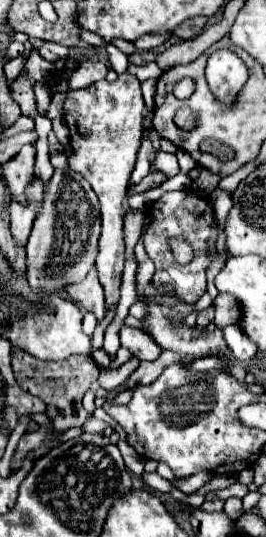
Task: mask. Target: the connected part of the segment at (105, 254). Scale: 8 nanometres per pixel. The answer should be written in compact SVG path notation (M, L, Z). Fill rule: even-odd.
M121 74L115 82L99 80L87 88L81 90L71 90L69 82L65 78L59 78L53 84L55 92L65 94L65 104L63 104L63 122L69 128L69 146L71 146L71 156L69 156L69 168L77 170L83 174L85 180L93 186L93 190L99 196L101 204L101 218L103 218L103 232L99 238L99 256L97 256L97 272L99 280L103 282L105 290L105 306L107 310L115 308L119 302L119 288L121 288L121 276L123 276L123 264L125 264L125 240L123 240L123 218L127 214L125 210L125 200L127 200L127 190L129 190L129 178L137 162L137 152L141 148L141 138L143 138L143 114L145 114L145 104L141 96L141 86L139 80L131 74Z

